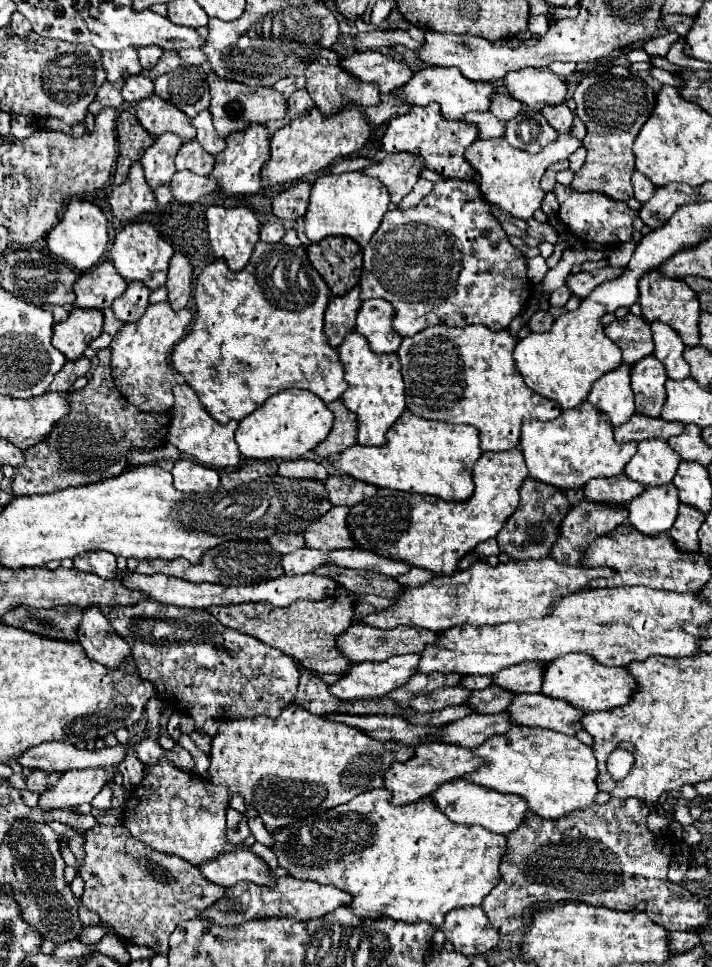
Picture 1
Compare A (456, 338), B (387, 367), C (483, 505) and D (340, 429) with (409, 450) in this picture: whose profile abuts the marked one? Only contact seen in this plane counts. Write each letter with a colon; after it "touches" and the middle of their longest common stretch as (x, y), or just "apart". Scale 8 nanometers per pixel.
A: touches (451, 423)
B: touches (385, 435)
C: touches (436, 495)
D: touches (345, 449)

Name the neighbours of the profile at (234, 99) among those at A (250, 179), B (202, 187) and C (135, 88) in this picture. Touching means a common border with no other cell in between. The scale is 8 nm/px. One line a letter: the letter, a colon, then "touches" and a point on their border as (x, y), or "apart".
A: touches (245, 127)
B: apart
C: apart

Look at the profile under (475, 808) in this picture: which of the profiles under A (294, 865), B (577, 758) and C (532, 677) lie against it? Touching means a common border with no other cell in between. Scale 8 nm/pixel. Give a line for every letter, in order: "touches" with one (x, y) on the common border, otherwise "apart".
A: touches (463, 823)
B: touches (498, 791)
C: apart

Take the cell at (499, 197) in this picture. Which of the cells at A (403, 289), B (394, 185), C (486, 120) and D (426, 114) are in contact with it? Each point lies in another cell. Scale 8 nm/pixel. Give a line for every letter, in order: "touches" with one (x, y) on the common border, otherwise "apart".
A: touches (481, 191)
B: apart
C: touches (490, 137)
D: touches (466, 159)

